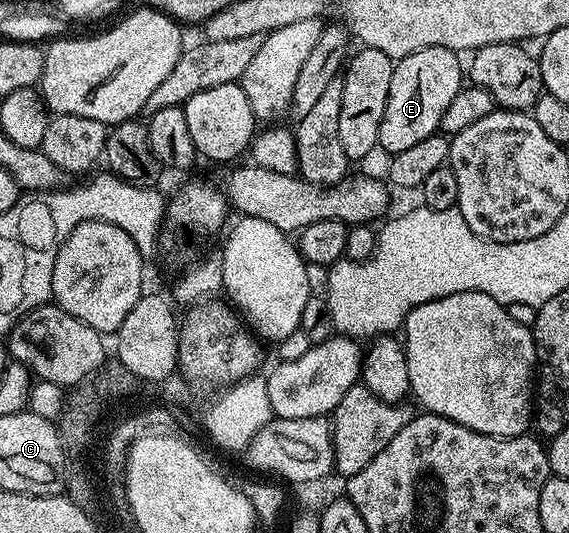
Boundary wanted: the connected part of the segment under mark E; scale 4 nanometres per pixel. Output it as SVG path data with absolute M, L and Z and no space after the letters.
M425 47L395 62L392 85L388 89L388 105L384 105L384 119L380 121L378 137L378 147L386 150L387 156L417 145L441 128L448 105L452 105L456 93L464 85L464 63L458 59L461 59L459 52L443 47Z

